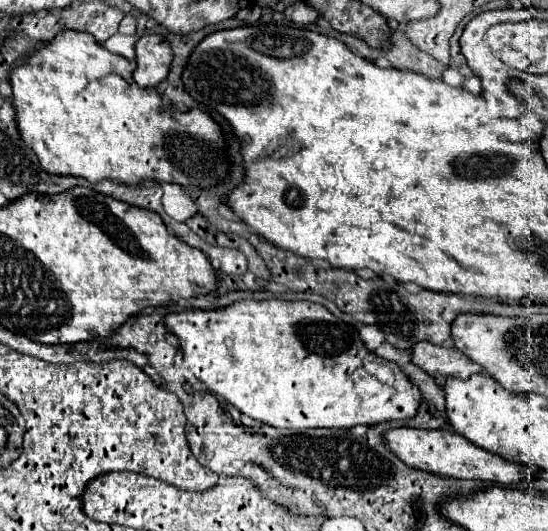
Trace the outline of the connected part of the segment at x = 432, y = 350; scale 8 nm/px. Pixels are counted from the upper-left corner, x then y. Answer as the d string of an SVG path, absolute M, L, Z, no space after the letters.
M416 343L410 349L414 365L424 369L432 377L458 377L468 379L472 373L480 373L482 369L470 361L464 353L450 345L432 345L432 343Z

